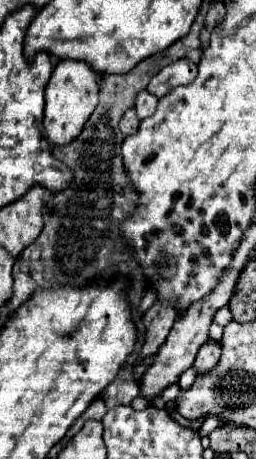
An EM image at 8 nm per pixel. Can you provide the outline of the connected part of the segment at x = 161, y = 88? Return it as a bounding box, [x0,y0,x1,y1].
[148,58,196,98]

